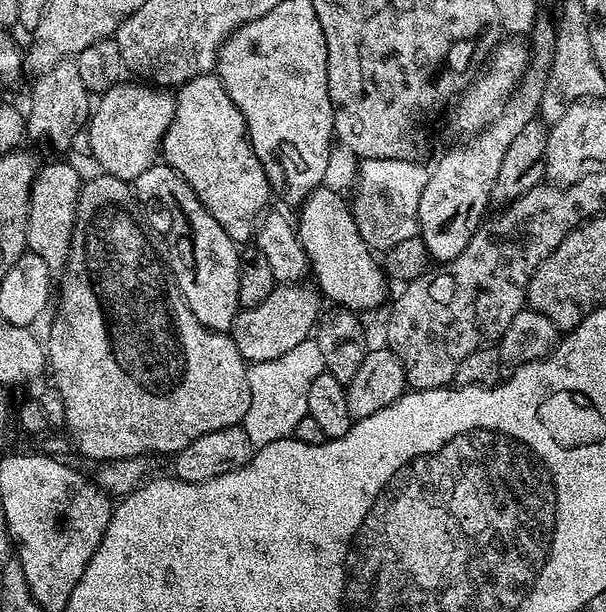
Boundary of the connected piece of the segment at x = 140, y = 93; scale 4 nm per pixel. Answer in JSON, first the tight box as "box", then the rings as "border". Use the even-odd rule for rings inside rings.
{"box":[87,81,175,183],"border":[[[121,81],[113,89],[102,92],[88,120],[87,134],[98,168],[106,175],[131,183],[156,162],[163,135],[172,123],[175,97],[168,88],[141,81],[127,82]]]}

